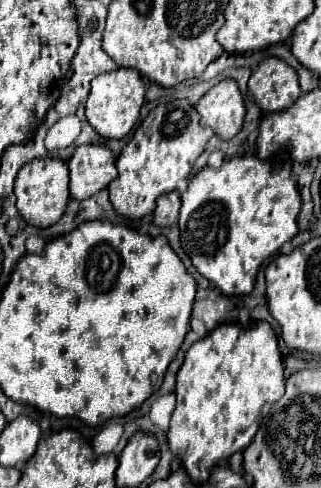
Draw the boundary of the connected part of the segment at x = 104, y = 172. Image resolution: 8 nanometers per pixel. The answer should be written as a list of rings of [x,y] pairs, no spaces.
[[[82,145],[68,161],[70,169],[70,195],[78,201],[92,197],[108,187],[118,175],[116,157],[104,145]]]

